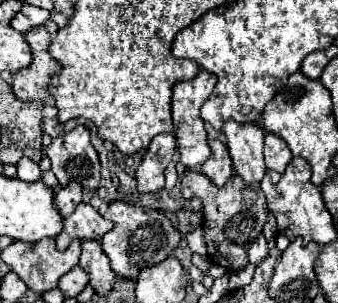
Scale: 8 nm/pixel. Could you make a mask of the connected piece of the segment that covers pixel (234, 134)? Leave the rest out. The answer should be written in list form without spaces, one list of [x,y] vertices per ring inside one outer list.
[[[227,120],[221,130],[227,136],[227,148],[235,174],[239,174],[247,184],[261,182],[267,170],[263,162],[263,128],[255,122],[239,124],[235,120]]]

